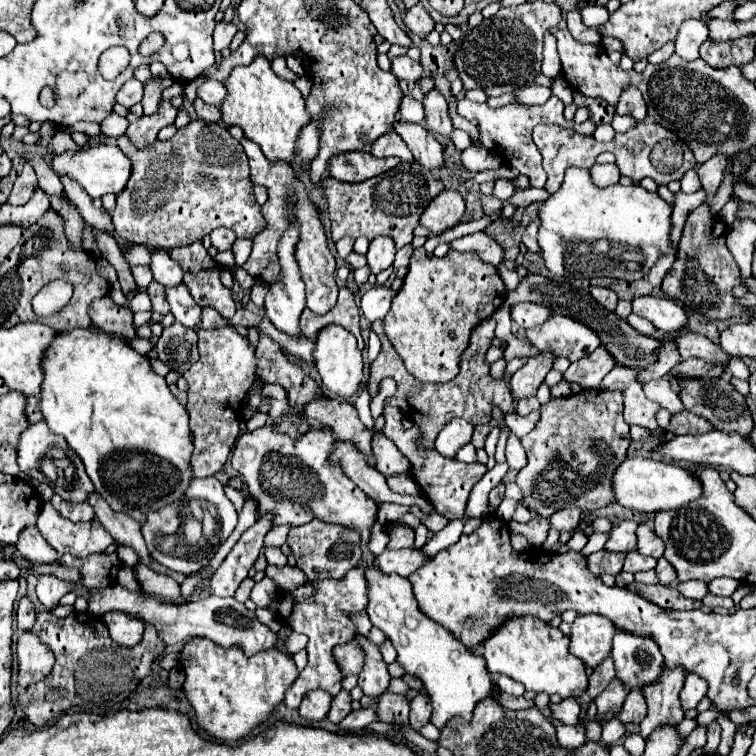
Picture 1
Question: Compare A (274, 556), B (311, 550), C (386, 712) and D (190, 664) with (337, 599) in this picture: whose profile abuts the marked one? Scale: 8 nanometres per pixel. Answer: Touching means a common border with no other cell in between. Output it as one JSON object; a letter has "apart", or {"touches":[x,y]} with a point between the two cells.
{"A":"apart","B":{"touches":[335,578]},"C":"apart","D":{"touches":[290,685]}}

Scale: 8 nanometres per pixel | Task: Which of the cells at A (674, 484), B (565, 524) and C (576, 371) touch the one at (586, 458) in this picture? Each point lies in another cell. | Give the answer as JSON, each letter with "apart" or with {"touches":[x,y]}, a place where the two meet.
{"A":{"touches":[610,480]},"B":{"touches":[567,506]},"C":{"touches":[592,388]}}

